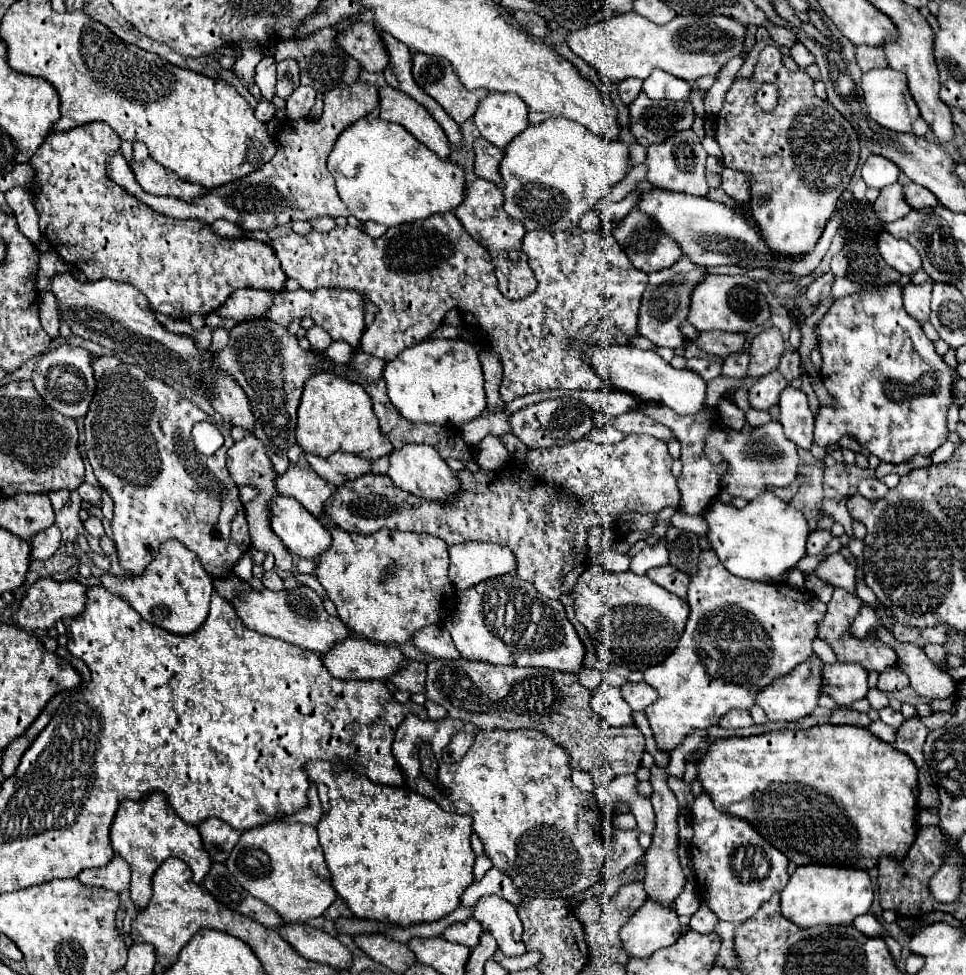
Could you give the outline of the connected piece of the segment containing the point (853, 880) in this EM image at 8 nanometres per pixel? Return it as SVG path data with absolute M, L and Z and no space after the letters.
M804 865L792 873L780 897L782 915L800 927L850 925L858 915L868 913L874 899L874 889L866 871L830 865Z

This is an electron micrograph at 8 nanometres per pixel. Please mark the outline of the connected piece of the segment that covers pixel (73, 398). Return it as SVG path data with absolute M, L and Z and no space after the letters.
M60 345L50 353L42 355L36 363L32 381L40 397L46 401L46 405L50 405L52 409L58 409L62 415L72 419L84 417L88 413L88 405L96 391L92 361L94 361L94 355L90 351L82 347L72 347L72 345Z

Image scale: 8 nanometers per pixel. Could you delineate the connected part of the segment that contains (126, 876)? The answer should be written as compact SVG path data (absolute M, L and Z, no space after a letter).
M114 855L108 865L78 873L78 881L120 893L130 885L130 865L120 855Z

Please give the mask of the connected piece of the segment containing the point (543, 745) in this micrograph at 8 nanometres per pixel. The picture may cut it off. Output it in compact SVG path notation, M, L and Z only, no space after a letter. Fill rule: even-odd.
M408 715L404 723L396 729L392 753L402 767L404 783L410 791L438 801L438 805L448 813L466 813L472 817L474 833L484 843L484 851L492 859L492 865L506 873L524 897L566 899L590 889L600 879L600 873L610 857L610 851L600 833L602 809L594 793L584 793L570 781L570 753L568 749L550 741L550 737L542 737L542 733L534 729L496 729L490 733L478 733L474 725L454 721L450 717L442 721L422 721L414 715ZM456 733L476 733L476 739L460 761L444 763L442 751L448 747L452 735ZM422 745L430 745L438 761L440 785L426 781L420 771L418 753Z

